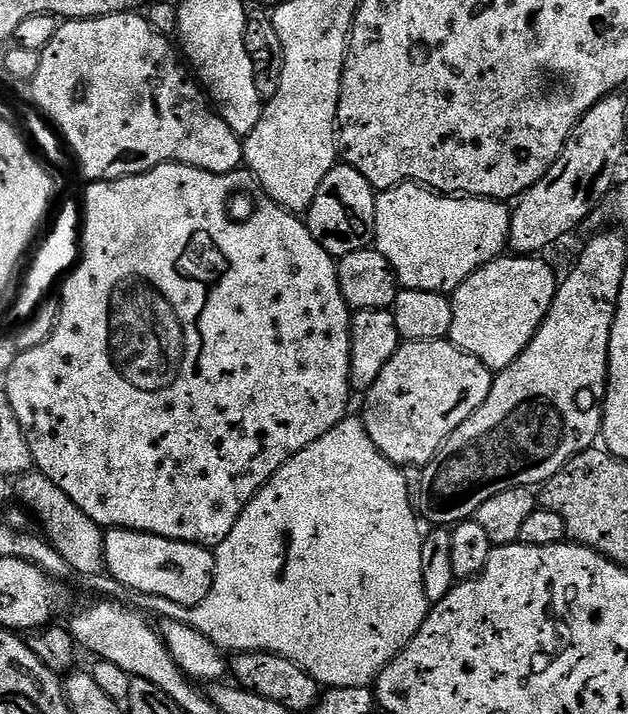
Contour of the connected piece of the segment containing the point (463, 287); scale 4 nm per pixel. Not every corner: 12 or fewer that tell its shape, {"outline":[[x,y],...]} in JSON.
{"outline":[[504,254],[451,293],[448,336],[510,366],[542,326],[558,276]]}

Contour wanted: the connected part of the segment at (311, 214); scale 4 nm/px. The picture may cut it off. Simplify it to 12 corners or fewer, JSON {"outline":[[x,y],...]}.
{"outline":[[340,162],[306,213],[334,258],[373,247],[378,192]]}

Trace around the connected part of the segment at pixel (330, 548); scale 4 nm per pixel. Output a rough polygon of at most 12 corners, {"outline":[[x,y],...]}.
{"outline":[[346,418],[185,620],[367,688],[420,633],[423,469]]}

